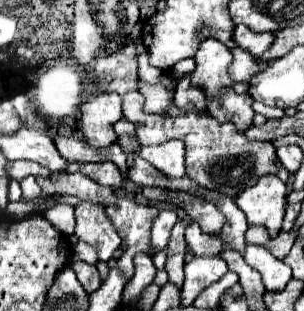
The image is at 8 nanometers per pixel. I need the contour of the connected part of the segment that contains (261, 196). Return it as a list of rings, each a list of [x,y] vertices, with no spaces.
[[[264,175],[254,187],[236,197],[236,205],[246,213],[248,225],[262,225],[270,237],[276,237],[284,217],[286,185],[276,175]]]

